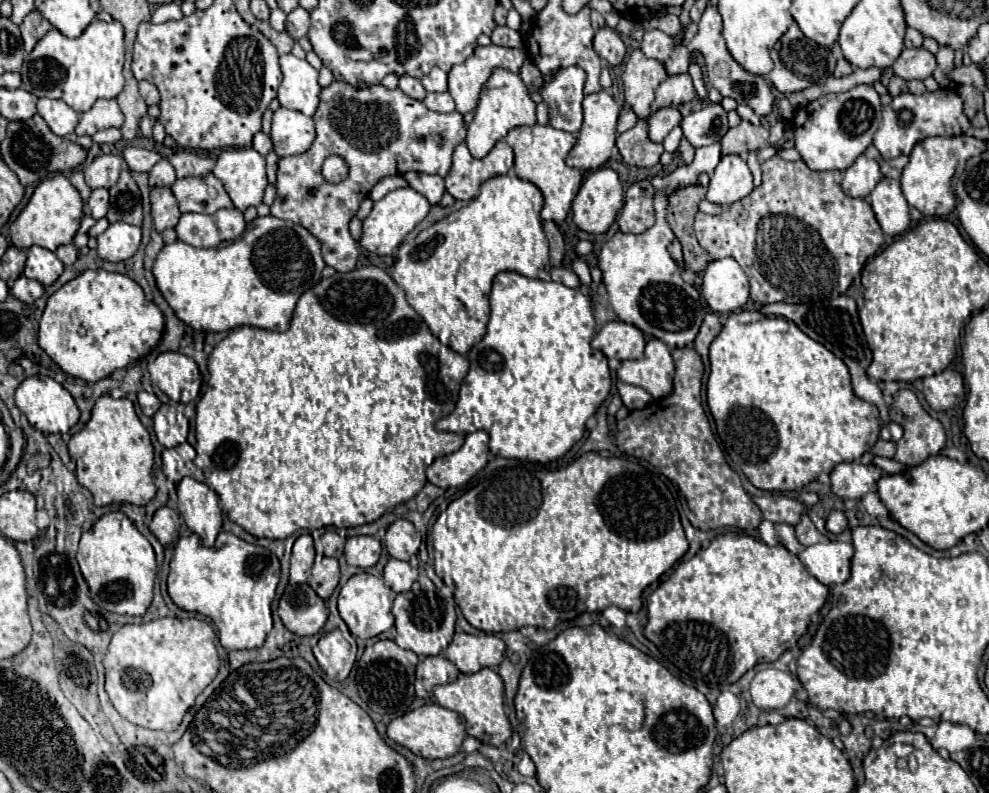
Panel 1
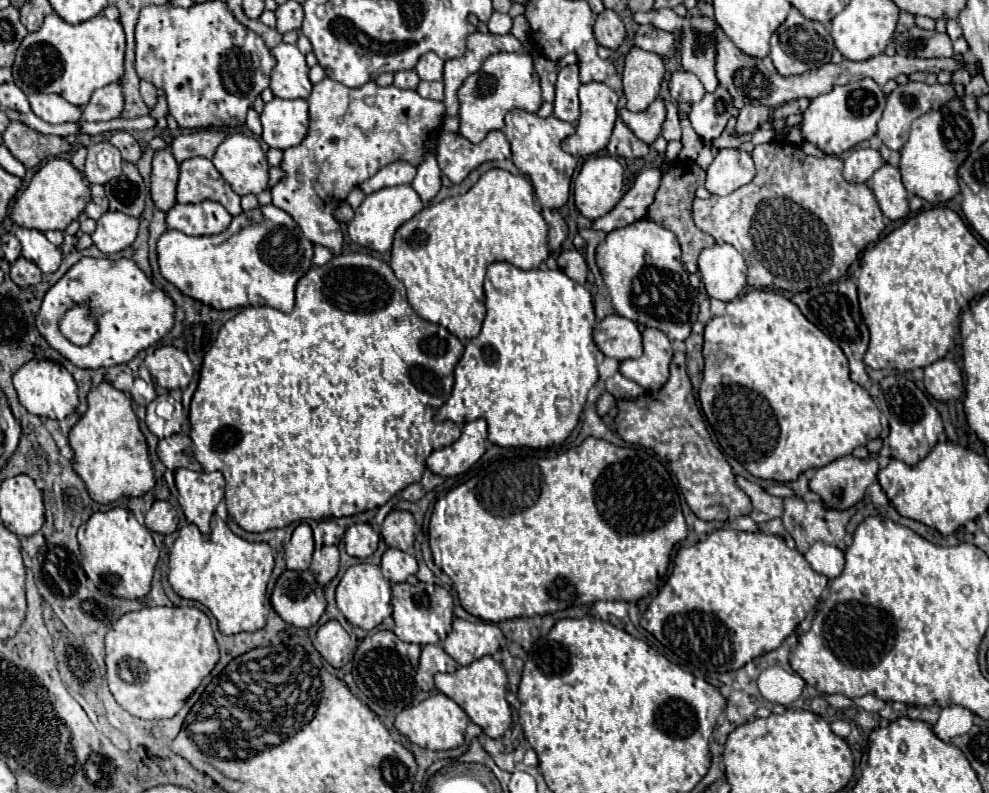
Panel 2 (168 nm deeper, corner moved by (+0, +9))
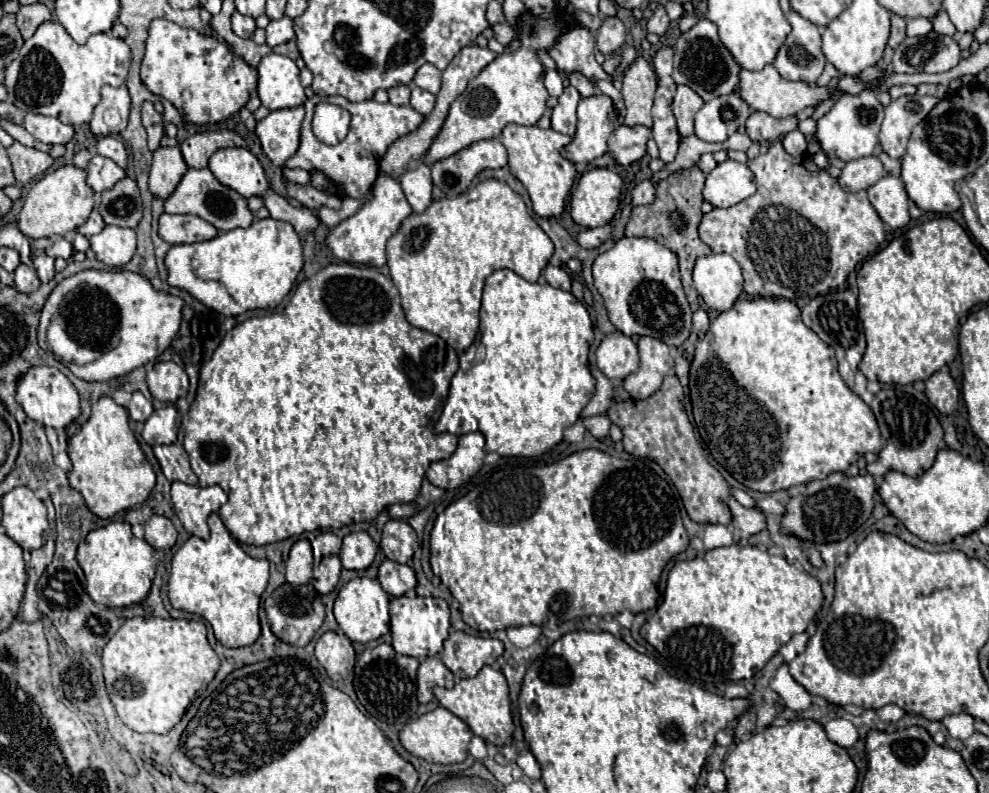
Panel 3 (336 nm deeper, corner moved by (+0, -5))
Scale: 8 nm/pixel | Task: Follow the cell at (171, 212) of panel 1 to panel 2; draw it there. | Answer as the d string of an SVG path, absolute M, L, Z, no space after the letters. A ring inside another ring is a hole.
M170 147L154 153L150 193L156 209L170 211L176 205L176 185L178 185L178 163L170 153Z

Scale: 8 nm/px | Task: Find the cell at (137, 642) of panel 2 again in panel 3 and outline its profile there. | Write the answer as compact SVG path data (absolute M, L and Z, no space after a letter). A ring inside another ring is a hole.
M132 617L102 651L104 681L122 723L136 733L168 733L186 707L214 679L220 661L206 639L206 625L188 619Z

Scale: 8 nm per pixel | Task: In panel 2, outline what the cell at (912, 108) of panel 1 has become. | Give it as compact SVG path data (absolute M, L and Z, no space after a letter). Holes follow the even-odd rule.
M908 81L906 85L898 85L890 95L888 95L888 103L886 103L886 109L884 109L884 115L882 119L878 121L878 137L884 141L884 145L888 149L894 149L894 151L900 151L906 141L908 141L908 133L910 133L910 125L916 117L928 113L928 111L936 111L940 109L944 103L952 101L956 97L956 91L954 87L948 83L948 85L940 85L940 83L934 83L934 85L926 85L926 83L914 83L914 81Z

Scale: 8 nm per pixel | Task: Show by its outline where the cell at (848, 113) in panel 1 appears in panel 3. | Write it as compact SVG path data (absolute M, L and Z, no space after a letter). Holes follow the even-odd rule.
M862 91L860 95L842 95L838 103L832 107L830 113L826 113L822 119L818 119L816 137L820 141L820 147L842 161L852 161L860 157L872 155L874 147L878 145L878 131L880 123L884 119L884 107L880 105L874 91Z

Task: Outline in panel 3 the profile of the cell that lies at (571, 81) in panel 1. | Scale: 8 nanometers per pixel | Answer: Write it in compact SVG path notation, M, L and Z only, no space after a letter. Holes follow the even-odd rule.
M568 85L564 93L558 97L558 105L552 109L552 129L558 133L574 135L576 133L576 107L580 101L580 93Z

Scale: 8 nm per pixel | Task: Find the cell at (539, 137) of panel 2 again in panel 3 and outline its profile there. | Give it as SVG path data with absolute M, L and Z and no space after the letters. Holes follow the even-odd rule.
M506 125L502 129L500 143L508 149L510 171L526 187L532 199L534 213L540 217L558 217L566 207L574 177L576 177L574 163L570 163L560 155L560 149L570 143L570 137L554 129L540 129L538 125L532 125L532 127Z

